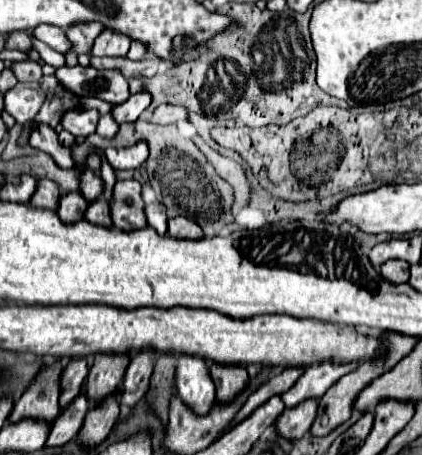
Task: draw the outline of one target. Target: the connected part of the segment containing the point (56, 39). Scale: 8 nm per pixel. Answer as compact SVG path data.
M40 24L38 28L34 28L34 36L42 42L46 42L52 50L66 54L70 50L70 40L66 38L62 28L54 28L50 24Z

